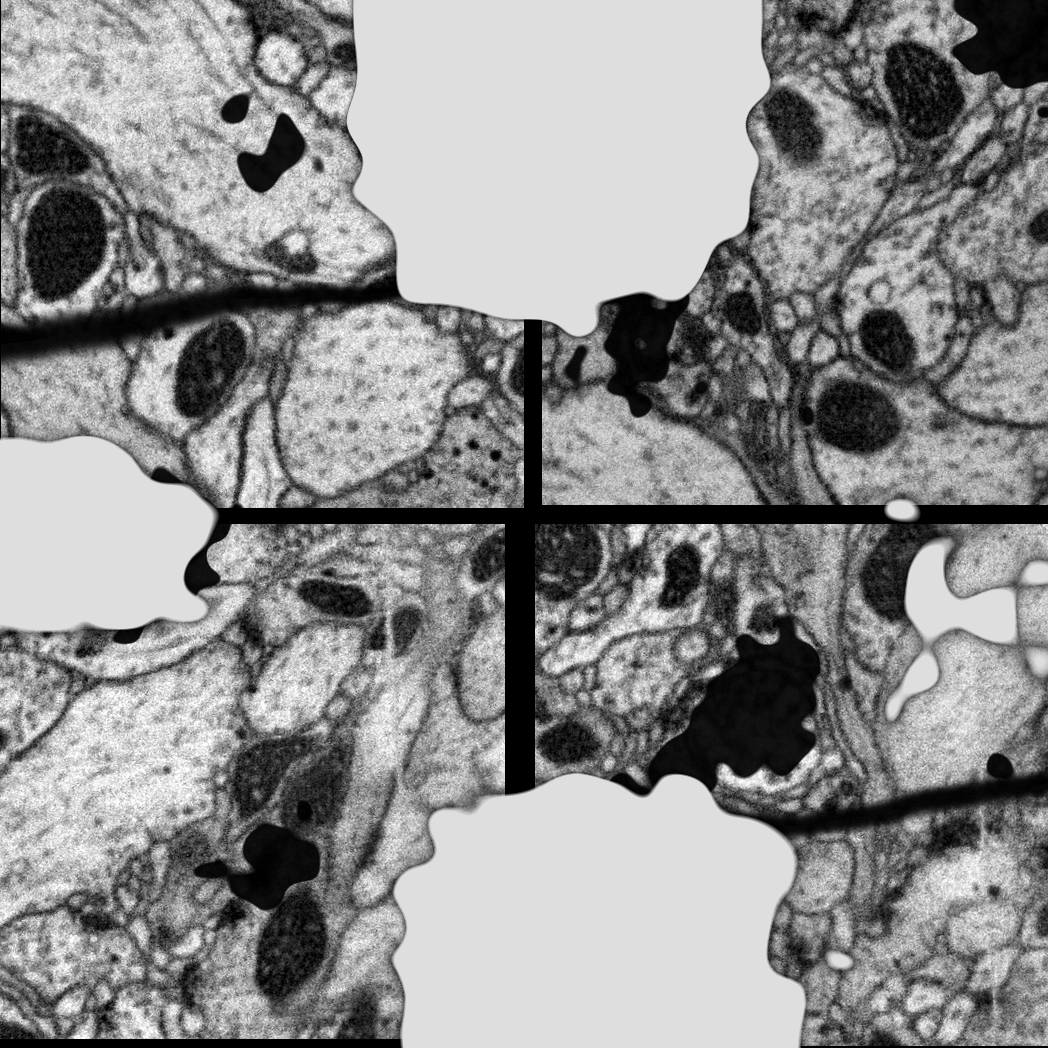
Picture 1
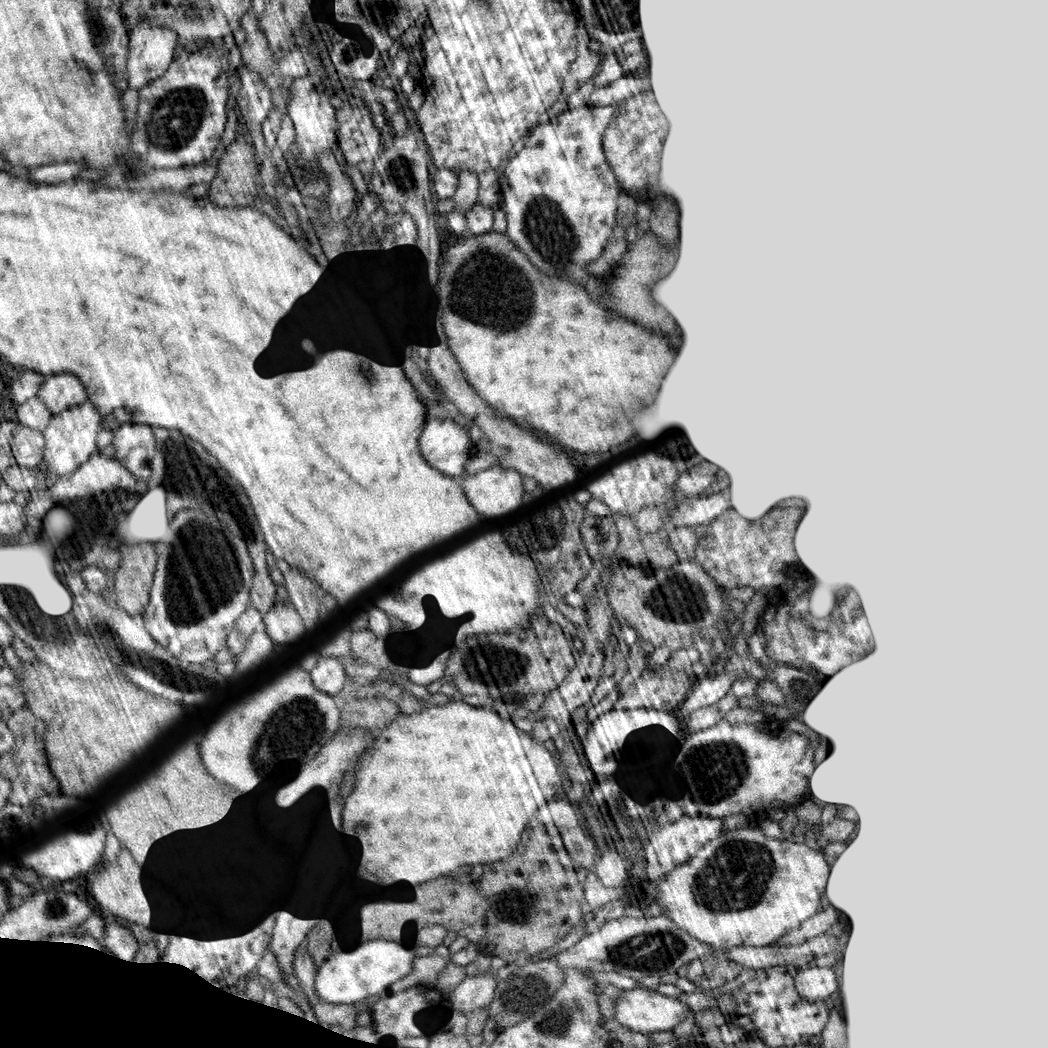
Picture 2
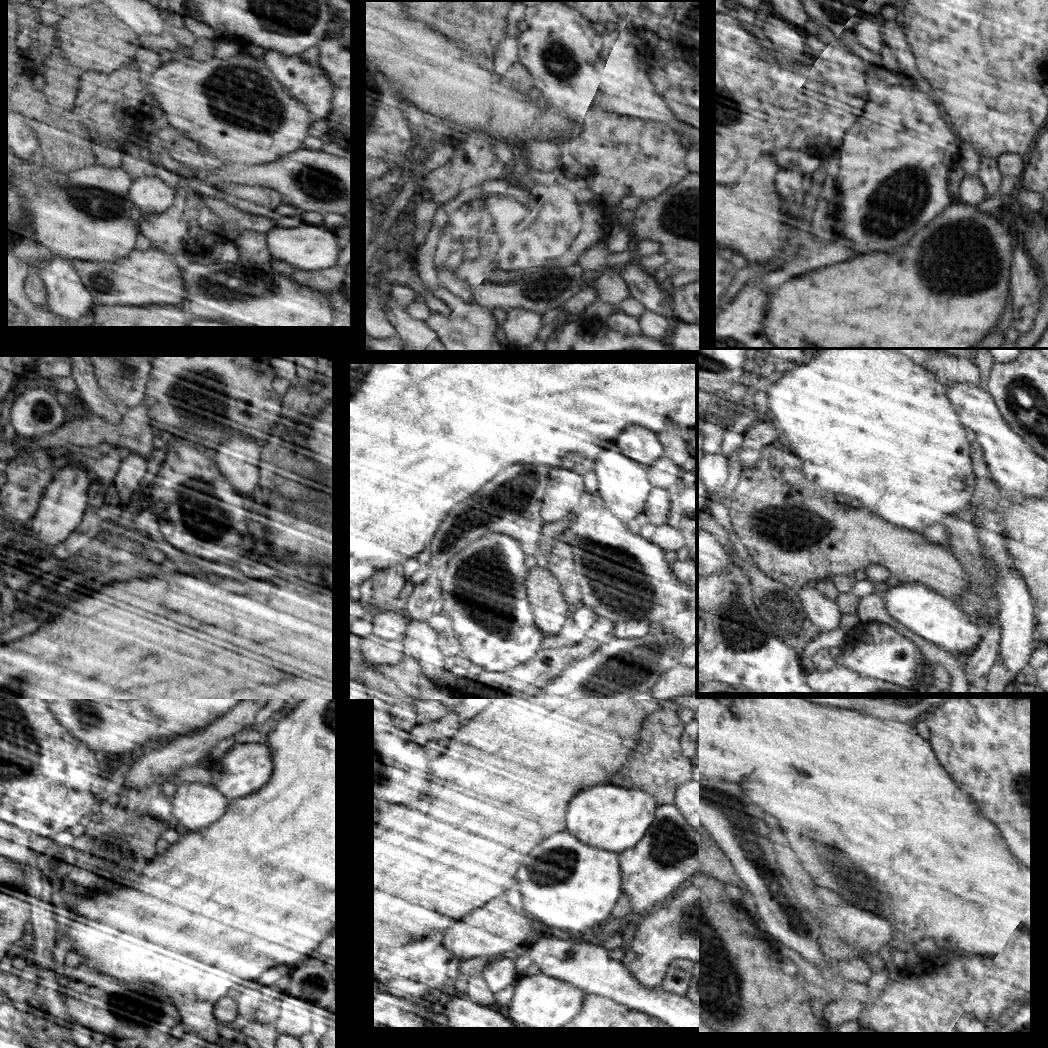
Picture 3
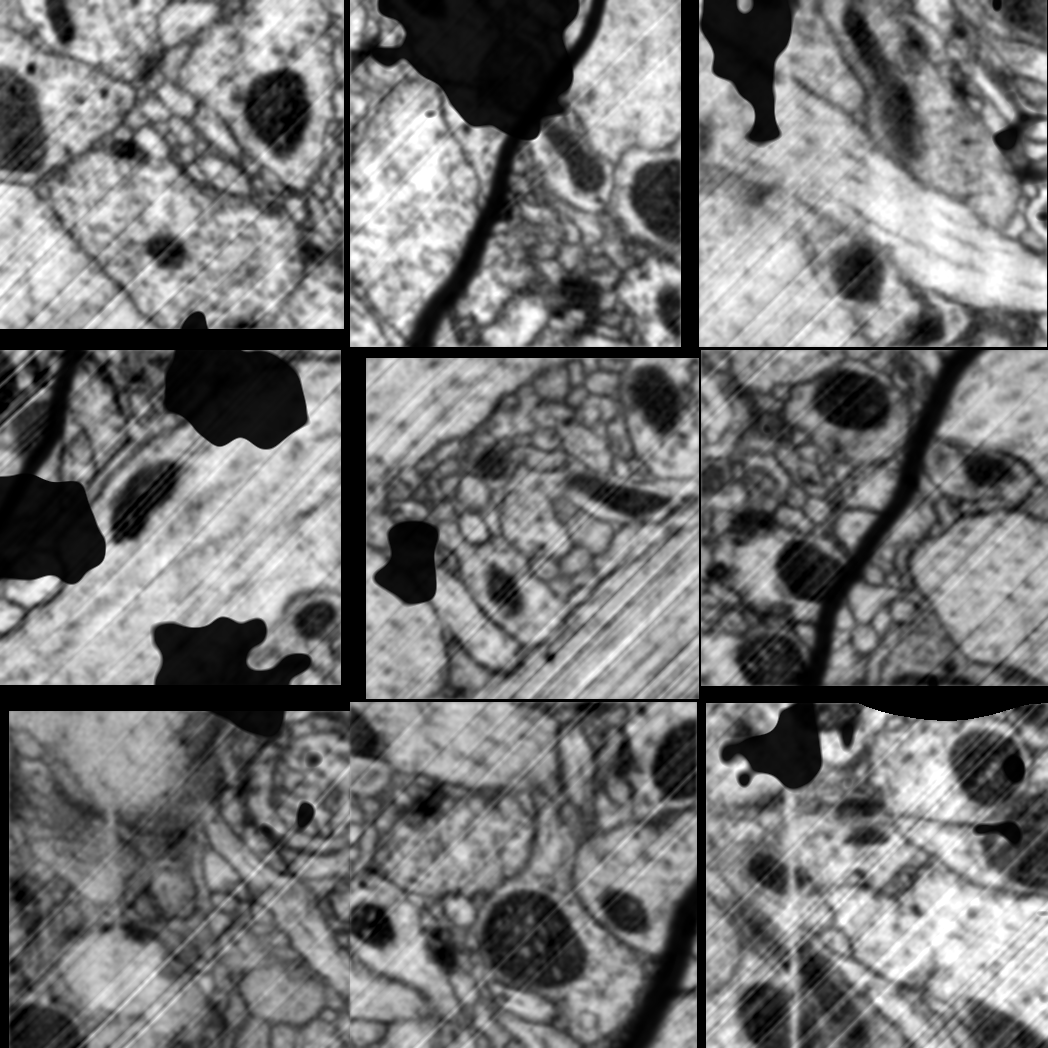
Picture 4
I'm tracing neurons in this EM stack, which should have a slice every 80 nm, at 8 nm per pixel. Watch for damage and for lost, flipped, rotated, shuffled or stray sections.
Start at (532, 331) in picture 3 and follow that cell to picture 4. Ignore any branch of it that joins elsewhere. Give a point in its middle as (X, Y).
(349, 902)

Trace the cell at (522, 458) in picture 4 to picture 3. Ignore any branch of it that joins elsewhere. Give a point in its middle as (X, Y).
(378, 651)

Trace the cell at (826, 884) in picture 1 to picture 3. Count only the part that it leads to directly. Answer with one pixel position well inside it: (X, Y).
(92, 38)

